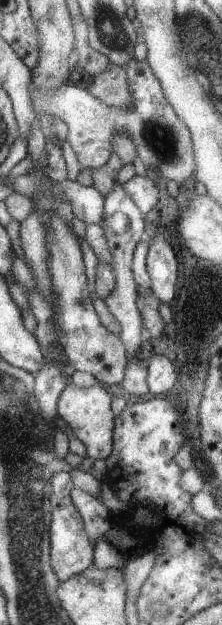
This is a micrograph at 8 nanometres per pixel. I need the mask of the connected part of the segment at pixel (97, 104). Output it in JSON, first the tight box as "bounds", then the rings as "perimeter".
{"bounds":[32,59,194,184],"perimeter":[[[134,59],[126,67],[129,77],[130,87],[136,100],[135,111],[124,111],[107,105],[101,99],[95,98],[88,94],[85,89],[77,88],[72,84],[63,85],[56,91],[42,91],[34,82],[32,84],[32,99],[35,110],[40,115],[49,113],[62,118],[70,126],[69,142],[79,160],[79,164],[83,169],[96,169],[105,167],[111,154],[114,151],[114,134],[117,131],[123,131],[133,137],[134,143],[138,150],[138,156],[141,158],[146,167],[157,168],[159,174],[166,180],[174,180],[177,184],[190,175],[194,176],[194,153],[193,142],[190,139],[190,131],[187,130],[186,124],[178,119],[178,115],[174,113],[173,107],[170,105],[166,95],[163,94],[162,85],[155,78],[154,71],[148,65],[147,61],[139,62]]]}

